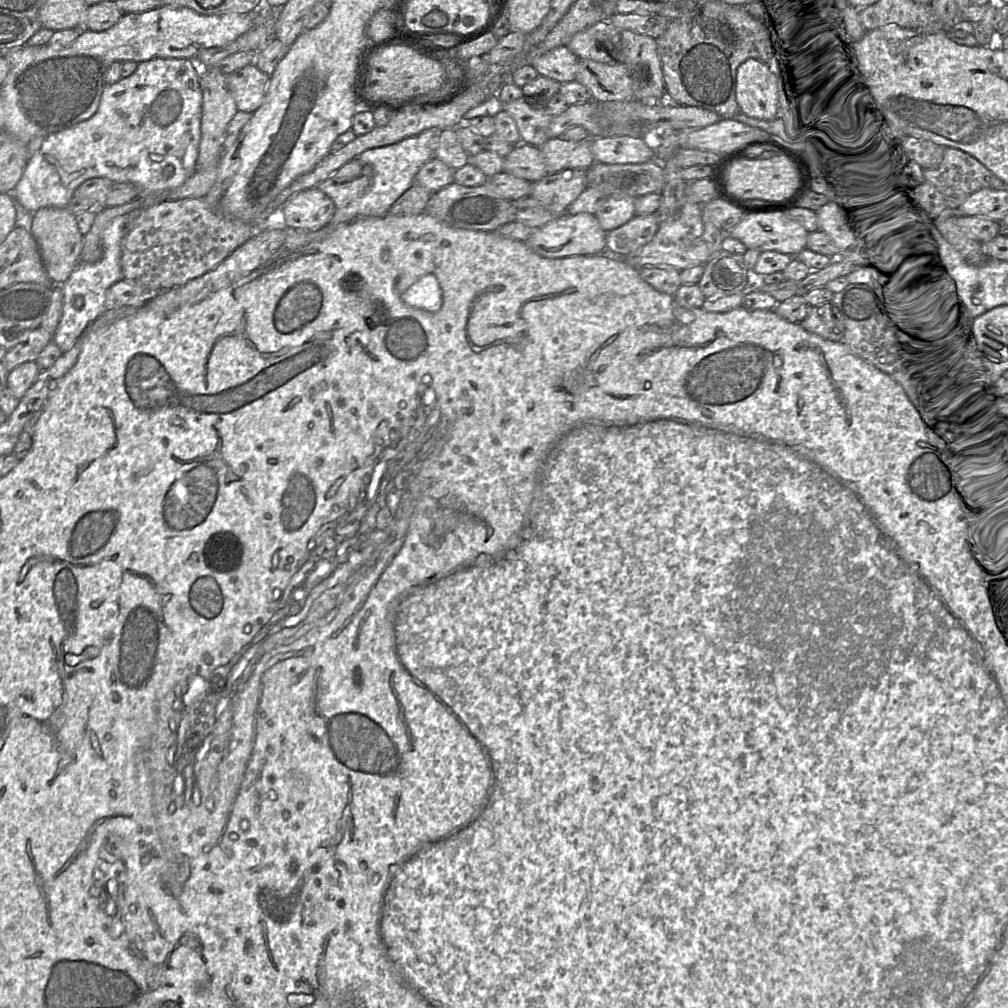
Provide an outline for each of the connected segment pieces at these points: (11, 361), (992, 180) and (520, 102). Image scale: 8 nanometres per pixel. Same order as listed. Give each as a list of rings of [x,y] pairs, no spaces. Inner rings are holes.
[[[37,327],[23,333],[17,344],[15,344],[5,355],[5,367],[7,371],[29,361],[36,361],[41,351],[53,341],[53,334]]]
[[[945,147],[941,162],[921,170],[920,181],[928,184],[939,196],[943,209],[957,212],[958,207],[973,192],[981,188],[1006,188],[1003,181],[970,154],[953,147]]]
[[[523,97],[503,104],[502,109],[515,121],[522,143],[541,146],[548,140],[547,128],[553,116],[539,108],[538,103],[531,105]]]

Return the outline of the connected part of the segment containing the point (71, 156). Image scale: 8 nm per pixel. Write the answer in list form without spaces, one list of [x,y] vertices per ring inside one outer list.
[[[153,58],[138,63],[136,71],[131,76],[122,78],[114,84],[105,85],[99,106],[93,116],[70,128],[46,136],[40,149],[29,158],[19,182],[11,193],[15,201],[15,209],[16,203],[23,206],[29,212],[45,207],[65,208],[72,199],[75,190],[83,182],[91,178],[107,178],[114,182],[114,184],[130,183],[138,190],[137,198],[149,198],[153,194],[165,193],[181,186],[196,171],[202,118],[202,89],[200,85],[199,69],[201,70],[203,66],[205,65],[196,63],[195,59]]]

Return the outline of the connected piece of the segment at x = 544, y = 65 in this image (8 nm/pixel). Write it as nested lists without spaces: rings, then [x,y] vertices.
[[[558,46],[532,61],[532,66],[539,73],[567,83],[575,81],[580,59],[567,46]]]

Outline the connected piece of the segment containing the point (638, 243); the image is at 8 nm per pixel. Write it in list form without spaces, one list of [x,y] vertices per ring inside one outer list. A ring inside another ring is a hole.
[[[657,213],[635,215],[624,225],[610,230],[606,235],[606,250],[624,257],[652,240],[659,229],[661,219]]]

